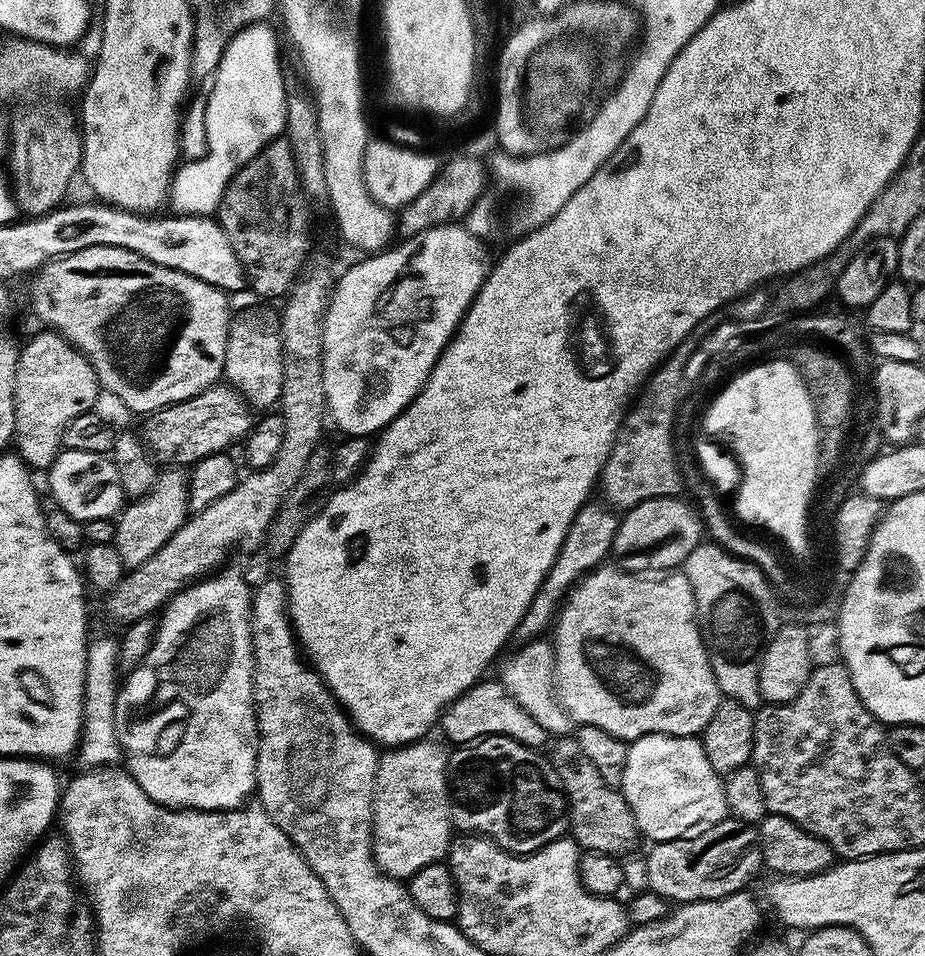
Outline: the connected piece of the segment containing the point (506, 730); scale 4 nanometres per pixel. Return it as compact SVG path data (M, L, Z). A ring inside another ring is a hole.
M481 679L480 683L466 689L445 708L438 721L439 731L444 731L445 738L452 746L473 744L485 736L505 736L522 742L527 748L543 749L550 740L548 733L538 726L538 722L534 722L534 718L530 718L530 714L526 714L526 710L522 710L522 706L518 706L518 702L514 702L514 698L500 685L499 679L488 679Z

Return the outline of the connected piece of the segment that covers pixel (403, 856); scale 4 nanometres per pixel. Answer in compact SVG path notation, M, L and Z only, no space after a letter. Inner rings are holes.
M425 738L415 740L412 744L402 744L399 748L387 749L381 755L376 771L376 789L372 799L372 853L376 859L376 865L386 875L392 876L393 879L404 882L408 877L418 874L422 866L441 863L448 855L448 846L452 842L454 829L452 827L452 806L448 803L448 756L436 744L431 744L431 739Z

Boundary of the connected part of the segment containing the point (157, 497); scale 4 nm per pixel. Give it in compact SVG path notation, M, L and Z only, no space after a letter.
M168 466L157 471L156 480L144 496L137 496L131 502L125 503L122 511L115 517L116 538L114 547L122 554L125 569L131 570L142 566L146 558L158 554L170 538L184 524L190 515L188 507L189 473L180 466Z

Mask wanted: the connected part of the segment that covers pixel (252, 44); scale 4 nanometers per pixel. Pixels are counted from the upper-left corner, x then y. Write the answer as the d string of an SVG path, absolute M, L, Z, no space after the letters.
M268 22L250 24L235 33L224 48L216 75L211 81L212 93L208 96L208 105L202 108L206 114L206 154L197 160L181 163L174 172L170 204L176 207L173 209L181 216L215 217L220 211L226 186L237 170L246 166L246 162L253 160L271 140L277 139L285 131L290 92L284 89L284 72L280 69L280 46L276 42L278 32L270 25Z

